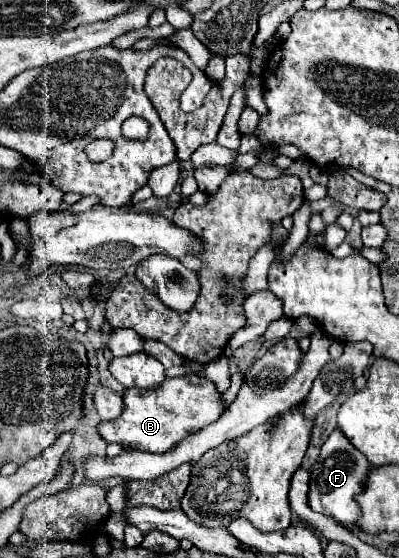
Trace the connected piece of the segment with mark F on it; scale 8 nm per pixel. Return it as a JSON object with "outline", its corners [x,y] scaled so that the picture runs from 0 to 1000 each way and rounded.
{"outline":[[[840,769],[825,787],[805,801],[805,815],[789,826],[779,841],[779,858],[774,858],[774,884],[769,884],[769,901],[779,905],[784,916],[810,919],[835,927],[845,937],[870,937],[885,941],[900,930],[900,909],[890,905],[890,884],[910,876],[910,862],[925,848],[925,826],[890,805],[855,776]]]}

